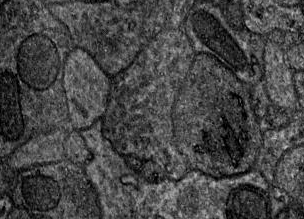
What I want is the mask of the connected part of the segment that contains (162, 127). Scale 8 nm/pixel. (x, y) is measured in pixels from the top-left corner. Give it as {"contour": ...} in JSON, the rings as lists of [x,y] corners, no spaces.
{"contour":[[[162,27],[147,42],[125,70],[111,77],[107,109],[102,132],[122,156],[153,160],[164,170],[165,177],[181,179],[190,169],[175,143],[172,111],[196,52],[182,28]]]}

